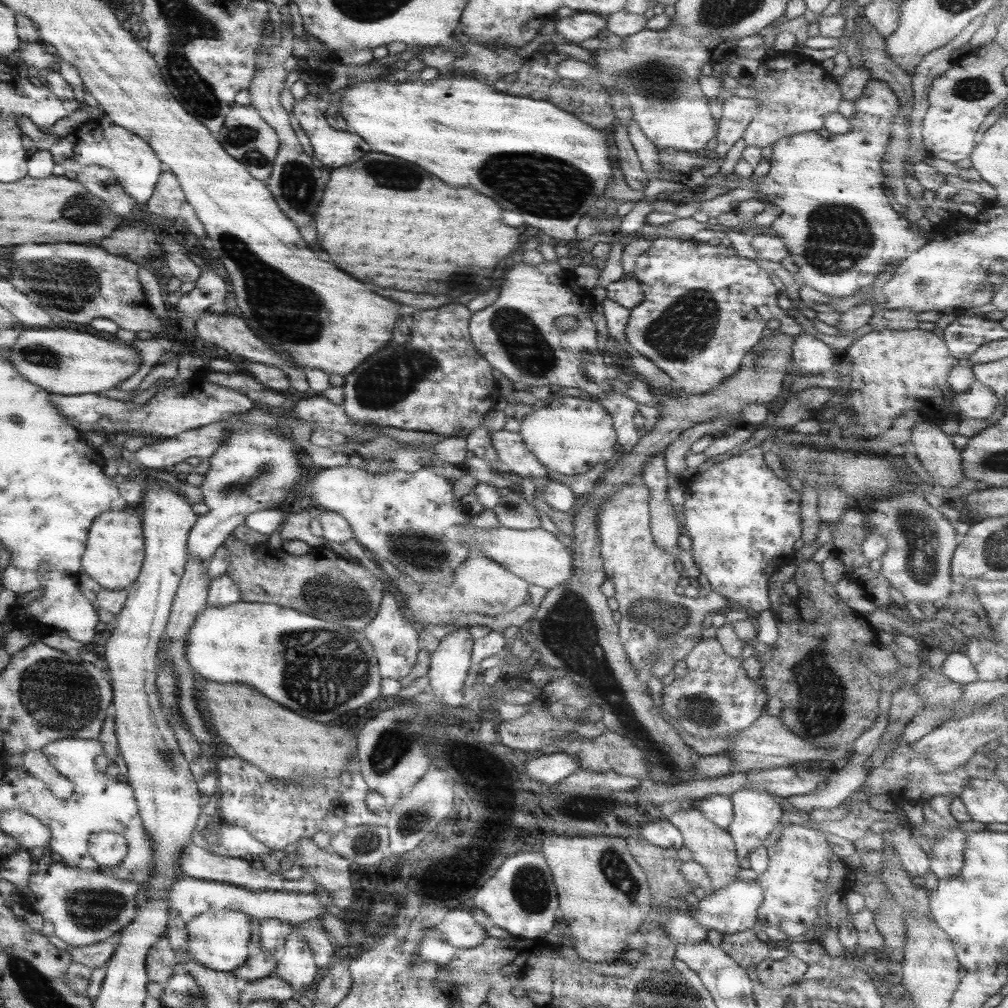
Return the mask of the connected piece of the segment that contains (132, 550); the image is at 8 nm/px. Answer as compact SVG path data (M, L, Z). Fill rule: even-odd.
M123 509L103 511L89 526L85 548L80 556L80 572L97 582L101 589L127 590L139 574L143 551L140 519L135 513Z

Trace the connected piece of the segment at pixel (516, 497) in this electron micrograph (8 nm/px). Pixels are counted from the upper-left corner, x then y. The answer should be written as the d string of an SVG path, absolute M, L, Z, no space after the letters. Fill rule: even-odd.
M518 489L499 497L499 503L490 510L499 525L512 530L534 530L541 527L539 514L533 505L523 499Z

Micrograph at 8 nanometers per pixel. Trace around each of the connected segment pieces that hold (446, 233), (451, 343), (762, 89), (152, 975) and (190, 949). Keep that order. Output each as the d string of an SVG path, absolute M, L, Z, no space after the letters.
M369 152L353 164L341 166L329 174L313 222L317 244L329 260L349 276L379 288L445 294L449 302L463 294L477 292L481 282L491 276L497 262L511 254L523 240L519 236L521 229L509 228L501 222L501 208L497 202L489 200L489 196L481 196L471 188L449 188L415 164L379 152Z
M447 304L423 312L415 312L411 318L413 332L405 340L407 344L389 342L365 358L341 386L342 410L353 423L364 423L377 427L393 427L400 430L433 433L440 438L465 439L475 428L484 427L486 415L500 403L499 388L491 375L491 367L471 344L468 332L470 312L461 304Z
M792 51L775 52L771 57L758 60L757 75L748 85L755 90L753 100L757 102L755 115L743 131L745 146L763 148L781 137L800 132L815 132L822 127L825 116L837 110L841 91L830 73L815 62Z
M161 936L155 944L149 947L145 957L148 981L157 983L166 981L171 976L176 962L175 951L171 949L166 937Z
M206 911L185 923L185 954L197 964L219 972L233 971L248 958L247 942L250 939L249 922L246 915L239 912Z

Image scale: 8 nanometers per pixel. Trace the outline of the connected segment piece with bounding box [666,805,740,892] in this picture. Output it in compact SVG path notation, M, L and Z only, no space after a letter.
M692 805L689 809L679 809L666 819L679 829L682 836L682 846L691 852L691 861L699 864L706 871L710 881L710 892L726 888L727 885L735 882L740 867L736 860L737 856L735 856L735 846L733 846L726 829L721 829L705 819L697 810L696 805Z

